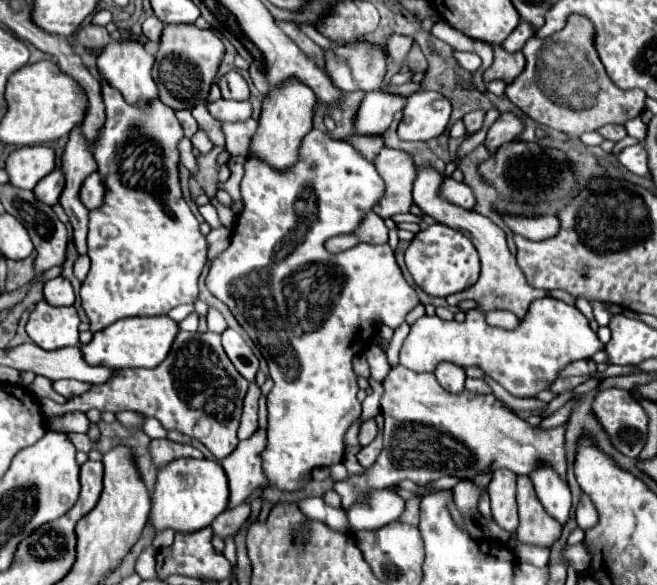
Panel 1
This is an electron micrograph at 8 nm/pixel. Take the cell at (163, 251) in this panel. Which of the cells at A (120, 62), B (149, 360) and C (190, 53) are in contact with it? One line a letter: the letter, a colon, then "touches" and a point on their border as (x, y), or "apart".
A: touches (122, 93)
B: touches (130, 317)
C: touches (166, 104)

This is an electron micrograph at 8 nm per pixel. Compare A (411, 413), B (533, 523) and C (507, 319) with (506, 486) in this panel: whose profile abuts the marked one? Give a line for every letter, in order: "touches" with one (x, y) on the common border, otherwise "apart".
A: touches (507, 469)
B: touches (516, 503)
C: apart

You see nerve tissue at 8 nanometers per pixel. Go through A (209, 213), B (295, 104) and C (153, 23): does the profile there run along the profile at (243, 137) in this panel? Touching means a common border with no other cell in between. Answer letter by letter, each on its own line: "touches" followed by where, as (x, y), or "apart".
A: apart
B: touches (252, 137)
C: apart

